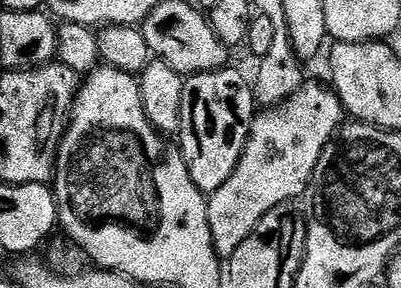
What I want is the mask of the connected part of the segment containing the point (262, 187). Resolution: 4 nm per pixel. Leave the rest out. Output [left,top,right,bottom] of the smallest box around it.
[206,82,344,257]

